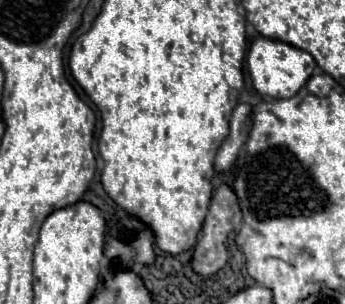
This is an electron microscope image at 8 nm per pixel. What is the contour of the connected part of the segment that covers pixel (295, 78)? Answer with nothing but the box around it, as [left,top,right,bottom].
[247,36,315,98]

